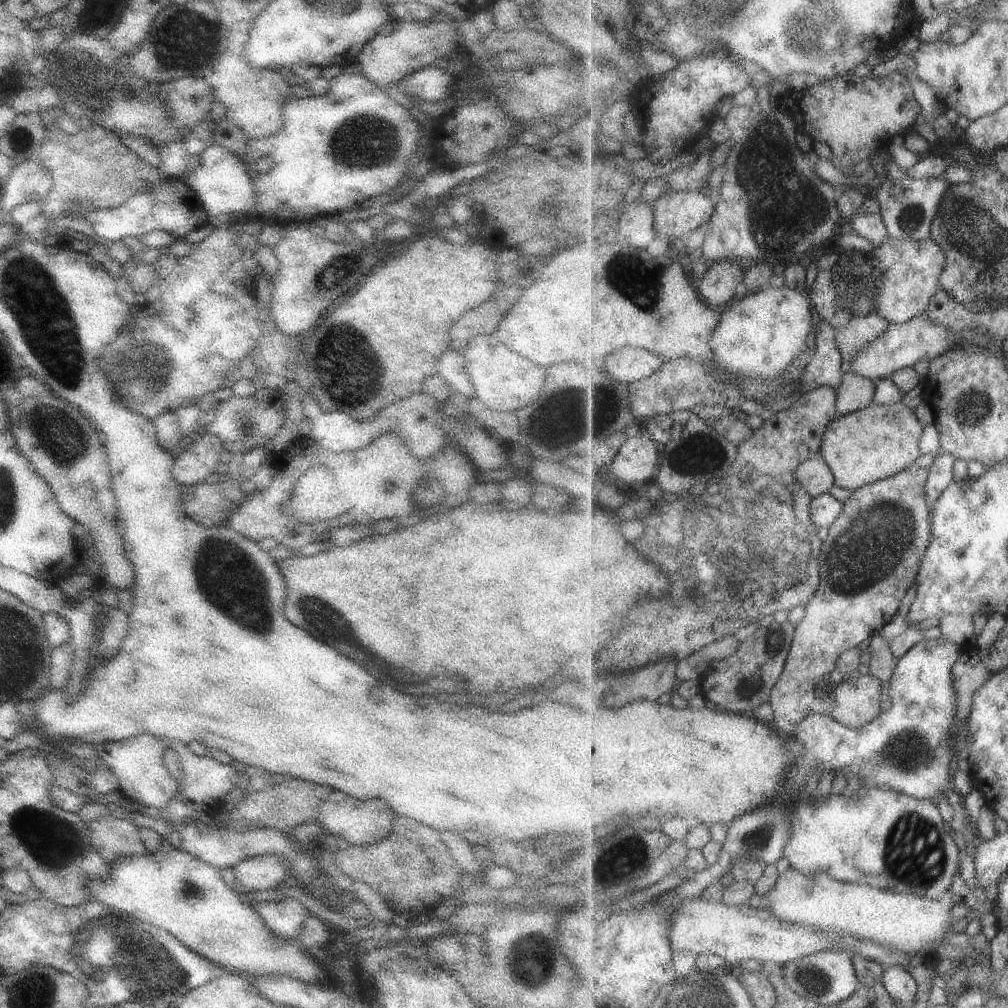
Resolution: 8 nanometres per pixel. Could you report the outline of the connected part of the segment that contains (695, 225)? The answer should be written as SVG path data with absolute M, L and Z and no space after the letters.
M670 189L653 203L658 234L670 235L683 242L705 222L710 222L717 209L717 198L701 191Z

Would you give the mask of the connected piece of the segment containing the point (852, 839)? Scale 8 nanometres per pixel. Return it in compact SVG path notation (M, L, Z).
M862 786L851 795L844 791L818 798L818 802L798 800L792 812L792 838L786 845L784 857L792 867L807 875L826 872L842 882L870 882L870 886L882 890L908 892L939 901L950 892L960 872L962 847L961 838L948 830L942 810L933 800L884 787Z

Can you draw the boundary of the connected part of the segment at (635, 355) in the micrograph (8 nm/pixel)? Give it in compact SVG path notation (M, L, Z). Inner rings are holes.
M628 346L628 348L612 354L612 358L606 360L604 368L608 370L608 366L610 366L620 378L628 378L624 382L631 385L632 383L638 382L636 378L640 378L640 376L642 376L640 380L644 380L644 378L650 378L652 374L656 374L654 372L656 364L662 362L662 366L664 366L666 361L667 358L664 358L664 356L658 356L656 358L656 354L650 352L650 350Z

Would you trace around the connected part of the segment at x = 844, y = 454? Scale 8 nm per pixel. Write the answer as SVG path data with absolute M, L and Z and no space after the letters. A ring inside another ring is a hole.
M874 402L861 411L840 416L837 422L832 421L827 429L821 448L821 457L834 471L836 485L856 492L865 486L890 478L914 465L916 460L924 454L920 448L920 440L924 436L925 426L918 420L916 411L907 404L879 405Z

